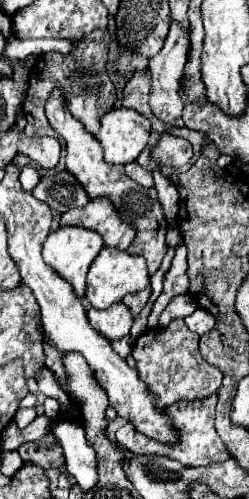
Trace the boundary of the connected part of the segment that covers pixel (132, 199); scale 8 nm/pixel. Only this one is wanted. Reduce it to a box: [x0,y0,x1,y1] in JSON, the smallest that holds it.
[45,91,167,275]

